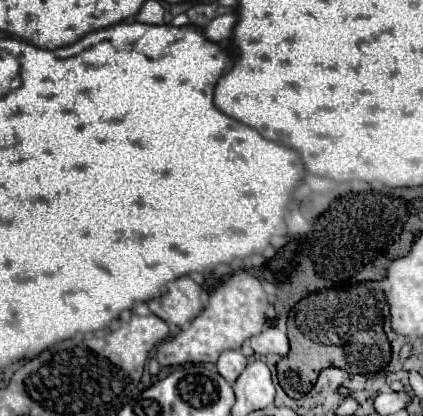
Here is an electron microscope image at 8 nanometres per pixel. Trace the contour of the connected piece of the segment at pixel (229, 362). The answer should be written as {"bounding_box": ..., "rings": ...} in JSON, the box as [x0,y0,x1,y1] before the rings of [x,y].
{"bounding_box":[216,350,248,384],"rings":[[[226,350],[220,354],[220,360],[216,364],[218,372],[230,382],[234,384],[236,378],[240,376],[240,372],[244,372],[244,368],[248,366],[248,358],[242,356],[242,352],[238,350]]]}

